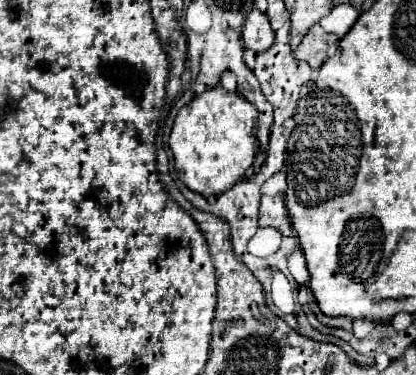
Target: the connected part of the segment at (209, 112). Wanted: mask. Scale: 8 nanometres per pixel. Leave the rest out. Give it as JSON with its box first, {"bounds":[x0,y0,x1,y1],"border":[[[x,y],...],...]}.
{"bounds":[169,85,259,195],"border":[[[221,85],[209,87],[201,95],[195,95],[191,103],[179,109],[169,135],[169,147],[175,159],[177,177],[195,193],[219,195],[227,191],[235,181],[243,179],[251,167],[255,151],[259,147],[255,137],[257,107],[235,91],[227,91]]]}

